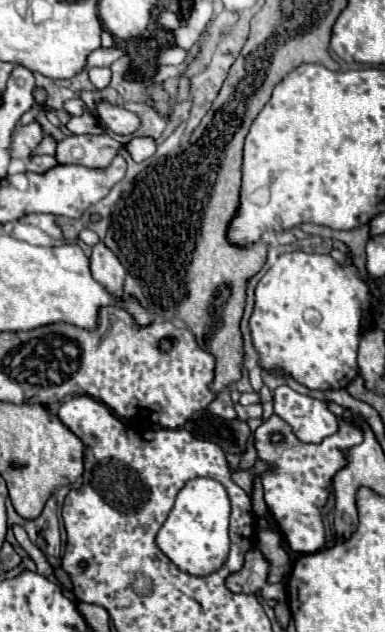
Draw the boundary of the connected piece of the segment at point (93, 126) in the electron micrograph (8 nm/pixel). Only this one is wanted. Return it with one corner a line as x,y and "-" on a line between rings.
84,113
80,117
72,117
64,125
70,133
104,133
104,129
98,125
96,117
92,113

